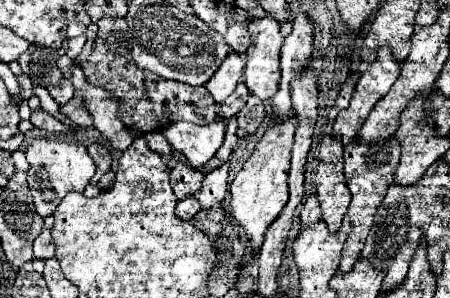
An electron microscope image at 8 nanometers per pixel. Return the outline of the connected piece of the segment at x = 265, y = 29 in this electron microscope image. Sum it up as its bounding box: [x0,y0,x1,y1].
[245,16,283,100]

